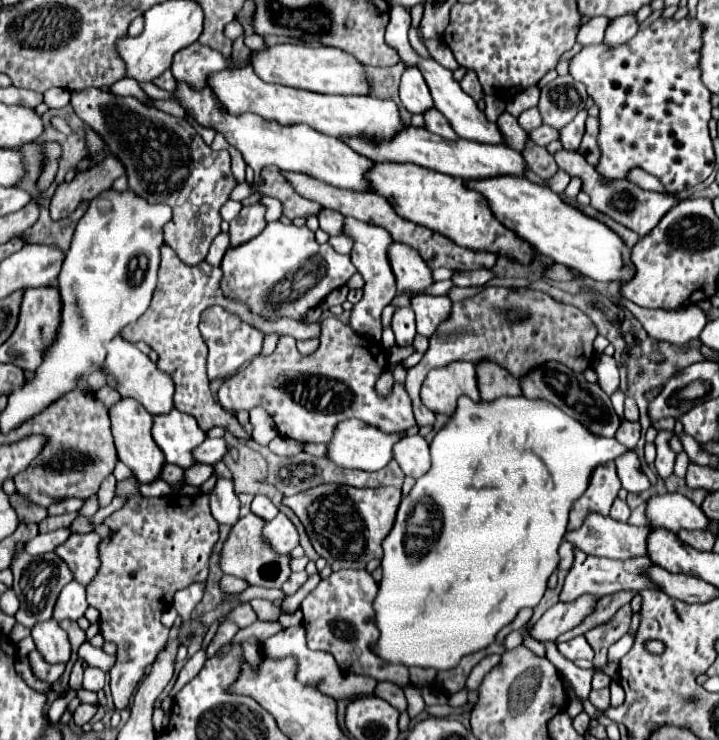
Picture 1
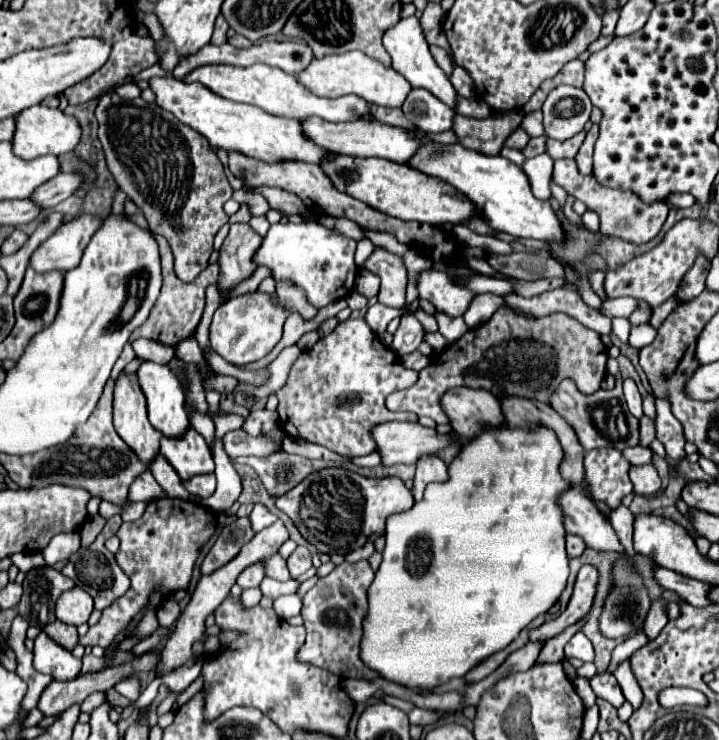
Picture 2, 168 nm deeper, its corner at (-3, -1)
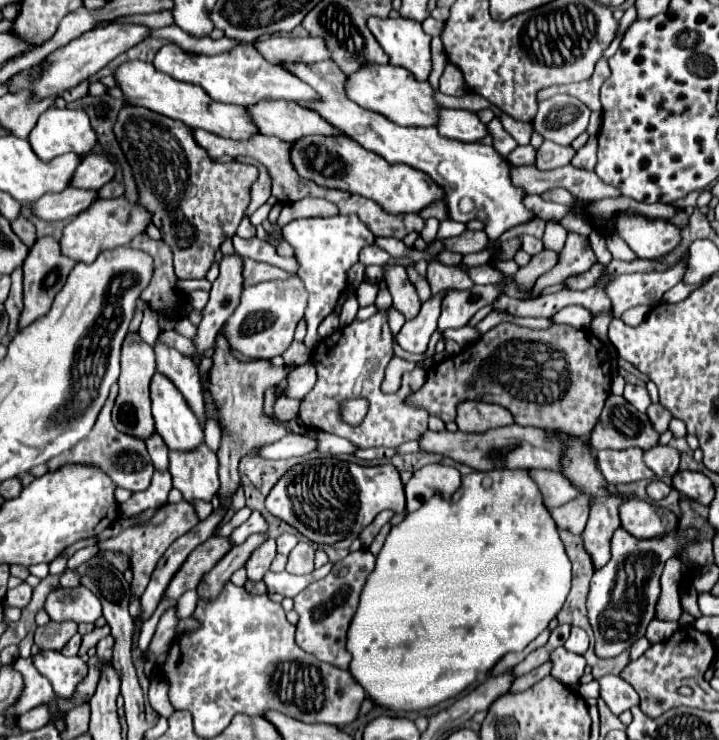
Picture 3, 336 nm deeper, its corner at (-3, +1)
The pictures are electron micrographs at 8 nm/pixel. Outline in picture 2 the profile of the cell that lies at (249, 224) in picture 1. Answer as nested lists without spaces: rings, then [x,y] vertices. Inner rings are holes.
[[[231,224],[219,256],[219,266],[223,268],[219,290],[223,294],[253,274],[255,266],[251,266],[251,254],[255,254],[255,250],[261,246],[261,240],[263,238],[249,224]]]

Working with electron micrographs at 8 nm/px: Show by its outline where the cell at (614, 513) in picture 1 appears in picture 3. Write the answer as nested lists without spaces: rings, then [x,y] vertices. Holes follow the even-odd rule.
[[[677,526],[663,536],[663,552],[659,538],[635,538],[627,530],[619,528],[611,540],[611,560],[603,570],[591,578],[591,590],[587,594],[587,616],[595,634],[595,654],[599,658],[615,658],[623,650],[631,648],[635,640],[645,636],[647,624],[655,618],[655,604],[661,594],[659,576],[669,558],[673,558],[687,542],[695,540],[699,530],[689,526]]]

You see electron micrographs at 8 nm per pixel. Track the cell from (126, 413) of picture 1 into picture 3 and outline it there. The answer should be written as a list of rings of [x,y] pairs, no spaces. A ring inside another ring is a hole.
[[[129,332],[125,336],[123,342],[123,350],[121,350],[121,376],[119,376],[119,394],[115,400],[115,408],[113,408],[113,424],[117,426],[117,430],[123,432],[131,432],[133,436],[139,438],[147,438],[151,432],[155,432],[153,426],[153,416],[151,416],[151,392],[149,392],[149,384],[151,384],[151,376],[155,374],[155,352],[153,348],[143,342],[139,338],[137,332]]]

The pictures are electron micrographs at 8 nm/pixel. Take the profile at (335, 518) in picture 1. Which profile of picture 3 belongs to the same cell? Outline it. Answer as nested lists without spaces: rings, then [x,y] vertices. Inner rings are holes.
[[[313,458],[289,468],[271,488],[265,506],[275,518],[297,528],[307,540],[325,546],[345,540],[351,534],[361,534],[383,510],[403,514],[405,492],[399,470],[393,464],[359,466],[337,458]]]

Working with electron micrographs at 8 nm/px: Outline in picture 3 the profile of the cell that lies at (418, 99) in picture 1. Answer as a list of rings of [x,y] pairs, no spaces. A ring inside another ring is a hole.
[[[443,108],[437,130],[441,136],[449,136],[461,142],[479,142],[489,134],[487,126],[477,118],[475,112],[449,108]]]

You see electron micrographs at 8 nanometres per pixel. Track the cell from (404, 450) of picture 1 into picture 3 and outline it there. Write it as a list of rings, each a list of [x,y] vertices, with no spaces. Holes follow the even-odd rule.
[[[427,464],[413,472],[411,480],[405,484],[407,512],[415,512],[427,502],[435,492],[449,500],[461,486],[461,472],[443,464]]]

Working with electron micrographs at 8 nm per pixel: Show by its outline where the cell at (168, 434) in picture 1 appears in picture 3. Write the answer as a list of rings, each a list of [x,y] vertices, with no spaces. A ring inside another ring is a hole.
[[[197,448],[195,452],[171,452],[169,472],[173,478],[173,488],[177,488],[185,502],[211,502],[219,492],[217,476],[217,456],[207,448]]]

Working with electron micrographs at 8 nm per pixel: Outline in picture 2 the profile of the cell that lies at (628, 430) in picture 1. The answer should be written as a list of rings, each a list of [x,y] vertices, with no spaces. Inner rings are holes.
[[[647,416],[639,420],[639,444],[649,446],[655,440],[655,424]]]

